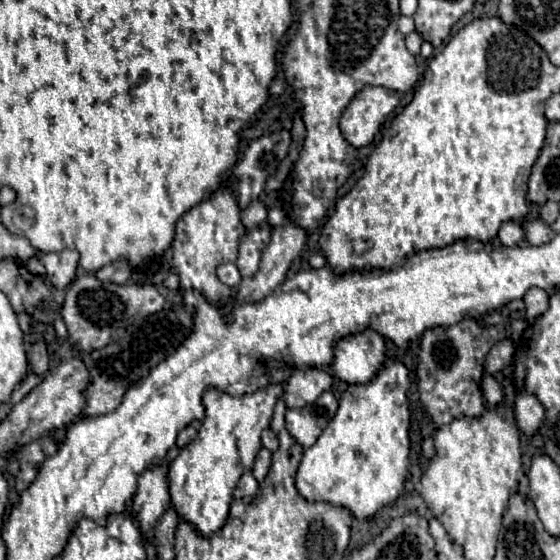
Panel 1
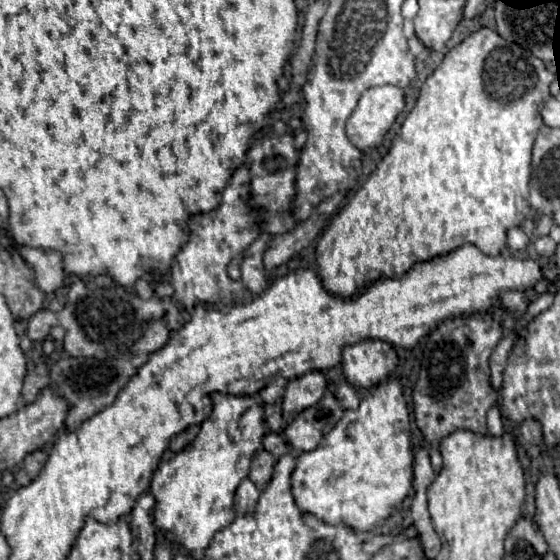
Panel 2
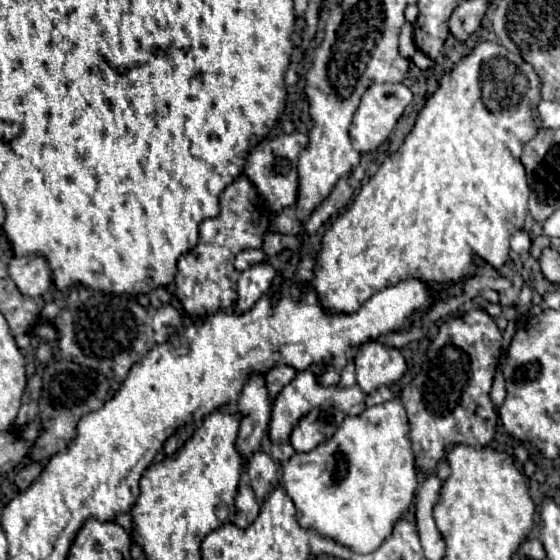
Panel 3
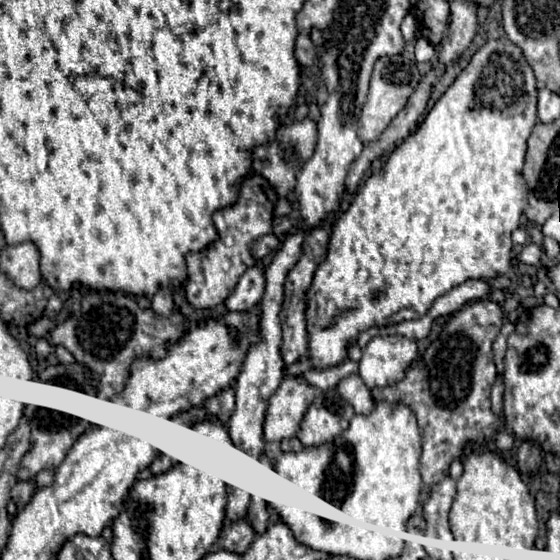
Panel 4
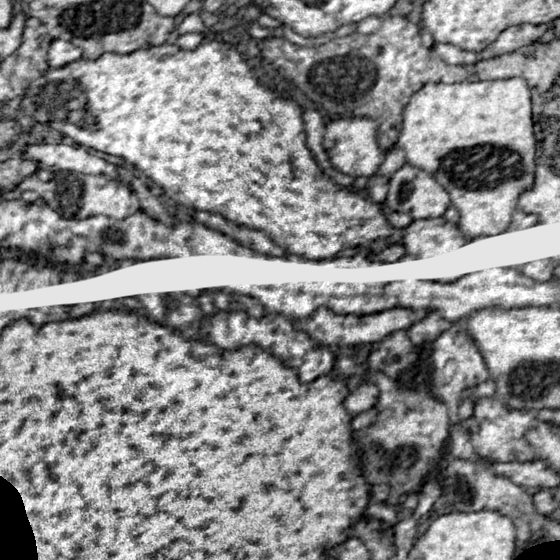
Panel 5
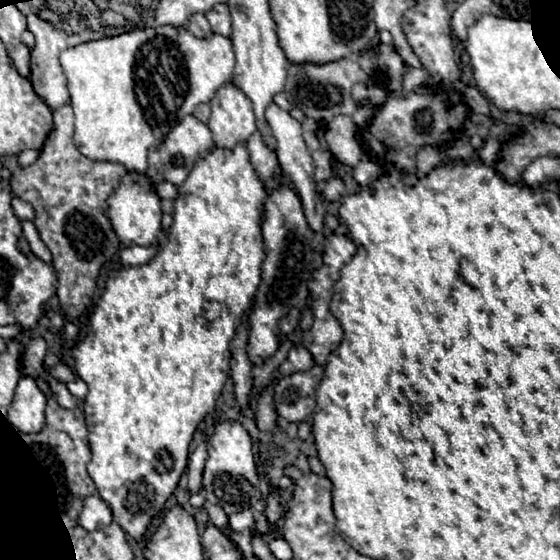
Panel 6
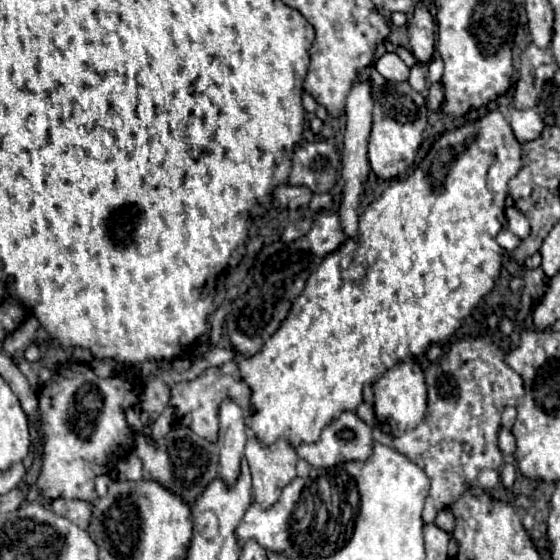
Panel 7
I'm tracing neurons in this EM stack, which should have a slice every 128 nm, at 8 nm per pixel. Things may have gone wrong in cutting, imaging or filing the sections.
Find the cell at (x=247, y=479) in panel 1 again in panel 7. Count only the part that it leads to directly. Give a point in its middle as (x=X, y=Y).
(x=253, y=558)

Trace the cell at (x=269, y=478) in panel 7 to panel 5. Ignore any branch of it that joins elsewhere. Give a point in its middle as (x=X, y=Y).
(x=432, y=239)

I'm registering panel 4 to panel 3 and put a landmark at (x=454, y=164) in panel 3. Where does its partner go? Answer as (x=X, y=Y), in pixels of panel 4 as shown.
(x=456, y=157)

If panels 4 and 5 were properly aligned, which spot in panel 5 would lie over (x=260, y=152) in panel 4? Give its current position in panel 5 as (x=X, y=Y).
(x=175, y=340)

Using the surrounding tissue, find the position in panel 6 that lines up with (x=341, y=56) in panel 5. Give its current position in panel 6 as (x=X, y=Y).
(x=65, y=239)

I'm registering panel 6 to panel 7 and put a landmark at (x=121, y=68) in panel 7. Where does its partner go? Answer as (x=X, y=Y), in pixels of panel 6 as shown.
(x=500, y=428)

